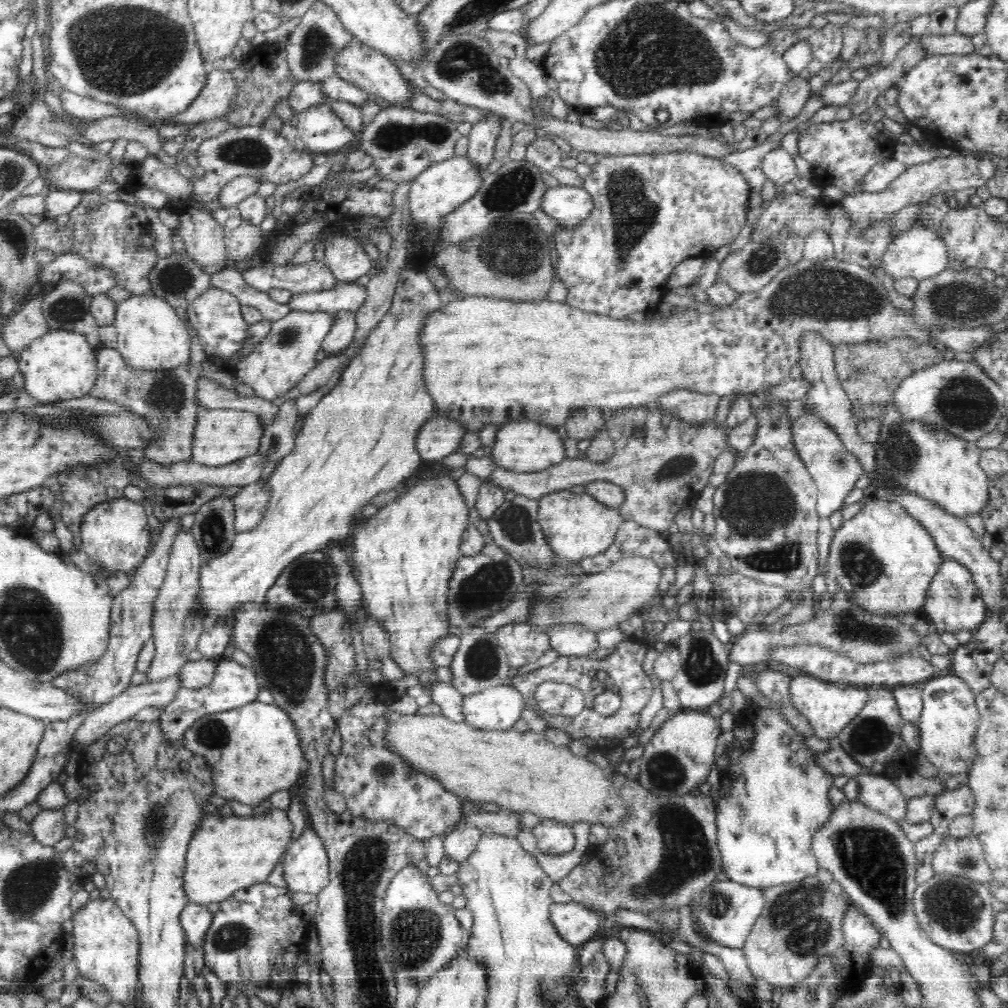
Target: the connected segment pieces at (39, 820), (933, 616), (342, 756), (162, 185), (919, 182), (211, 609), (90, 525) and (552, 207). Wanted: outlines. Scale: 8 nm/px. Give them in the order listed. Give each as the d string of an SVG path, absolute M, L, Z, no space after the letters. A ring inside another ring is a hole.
M42 809L29 824L31 834L44 846L53 847L56 842L69 835L70 825L60 809Z
M944 557L939 571L932 578L924 601L924 610L928 618L933 621L939 634L943 632L958 632L958 630L974 631L984 622L989 612L982 597L978 598L976 590L979 587L973 581L973 574L962 563Z
M366 689L360 702L349 707L337 721L341 734L341 750L336 757L333 788L344 795L348 808L352 815L368 819L369 821L392 820L396 826L406 831L414 838L427 841L431 836L444 834L462 818L462 800L453 792L446 791L438 779L426 775L418 769L414 769L408 761L404 761L398 753L388 749L384 734L390 724L392 713L388 714L388 704L378 702L371 689Z
M162 154L148 155L142 161L130 166L124 190L135 193L138 190L156 189L167 197L165 208L178 216L193 208L195 197L193 177L185 163L175 163Z
M974 155L939 156L930 162L909 165L896 180L893 180L887 190L874 193L854 193L844 196L839 202L848 211L848 217L856 222L858 227L868 228L876 223L890 220L890 216L909 204L927 202L938 194L950 196L955 191L978 189L987 185L994 174L996 174L996 165L988 156L981 159Z
M403 268L400 271L399 278L396 282L396 290L394 291L392 306L382 317L378 326L376 326L376 328L365 338L363 347L357 350L357 353L349 360L347 367L343 368L343 371L341 372L342 378L340 378L338 386L334 386L334 388L318 402L318 405L307 413L305 420L303 420L302 430L296 434L295 448L292 450L292 453L288 454L282 462L280 462L280 465L268 475L266 485L268 485L268 489L270 489L270 502L268 502L268 506L266 506L263 522L260 522L260 525L257 528L254 528L254 530L238 533L226 554L220 554L218 555L218 558L214 558L212 562L203 564L199 576L200 594L198 594L198 611L200 611L210 623L219 618L233 618L233 614L244 603L265 602L265 596L268 589L271 589L272 586L275 585L279 574L282 574L282 571L288 565L294 563L298 558L307 553L320 551L322 548L328 546L328 544L332 544L332 542L335 542L336 540L344 540L344 538L352 535L358 520L357 517L360 508L369 504L370 499L374 498L376 494L392 490L392 488L398 489L414 475L416 468L422 464L420 454L416 449L416 436L420 433L422 426L433 418L436 409L434 400L430 398L430 394L428 394L428 390L426 390L426 386L424 386L424 352L422 352L422 346L420 346L420 330L422 330L424 322L426 318L428 318L428 314L440 310L443 304L447 302L448 298L441 296L440 291L434 287L434 284L432 284L426 273L415 271L410 268ZM406 282L410 282L411 289L404 289Z
M124 497L113 498L109 501L96 504L92 510L86 512L86 517L81 525L81 547L105 574L128 574L138 570L144 562L145 556L150 553L150 537L152 536L144 504L141 501L132 501Z
M578 186L548 187L540 203L540 210L556 218L564 228L580 225L593 208L594 203L588 192Z

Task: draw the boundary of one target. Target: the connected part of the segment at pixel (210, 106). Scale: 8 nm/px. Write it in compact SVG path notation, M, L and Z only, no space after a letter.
M210 68L207 72L204 88L198 98L180 114L174 114L165 122L196 124L203 120L214 120L230 114L234 107L231 103L236 97L236 80L226 68Z

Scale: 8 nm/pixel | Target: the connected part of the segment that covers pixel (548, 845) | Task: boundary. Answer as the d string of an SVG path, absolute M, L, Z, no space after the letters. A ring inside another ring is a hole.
M544 818L531 831L535 836L538 850L544 854L568 854L574 850L574 833L570 824Z

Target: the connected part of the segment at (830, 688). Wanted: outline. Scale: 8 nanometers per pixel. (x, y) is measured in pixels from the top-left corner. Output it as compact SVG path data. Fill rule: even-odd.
M796 676L789 686L789 696L792 706L808 720L815 730L818 739L829 741L839 734L859 715L868 702L867 687L852 685L838 685L812 676Z

